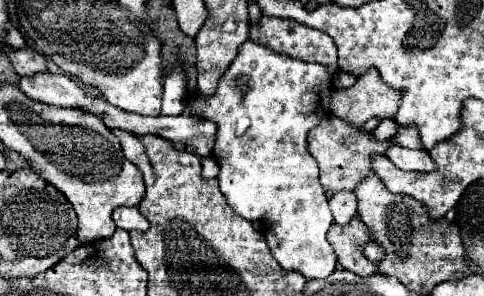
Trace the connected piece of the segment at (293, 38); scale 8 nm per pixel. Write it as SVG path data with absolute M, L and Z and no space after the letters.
M262 17L260 25L258 27L250 27L250 41L254 43L260 43L260 45L266 45L270 47L272 51L280 51L280 53L286 53L294 59L302 59L302 61L314 61L314 63L320 63L324 67L328 67L328 71L334 75L338 71L338 55L336 55L336 45L334 41L318 31L318 29L310 29L302 23L296 23L296 21L290 21L290 19L270 19L270 17Z

